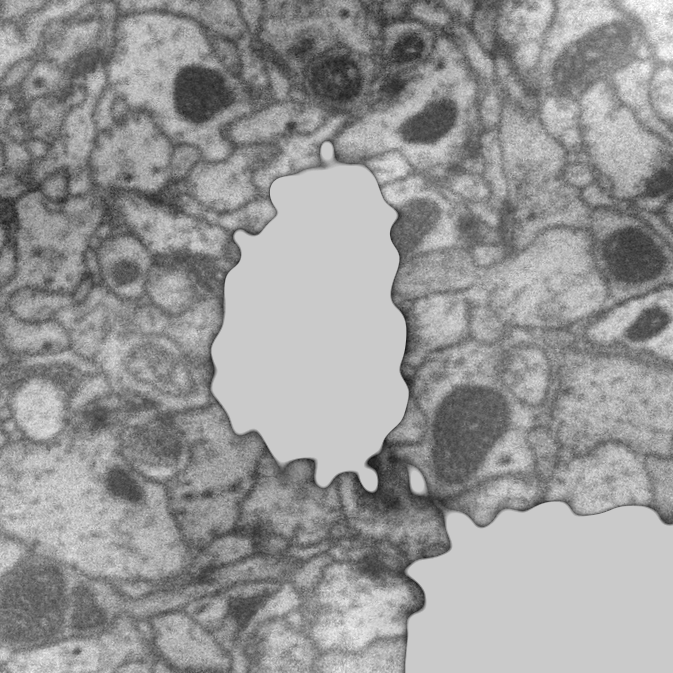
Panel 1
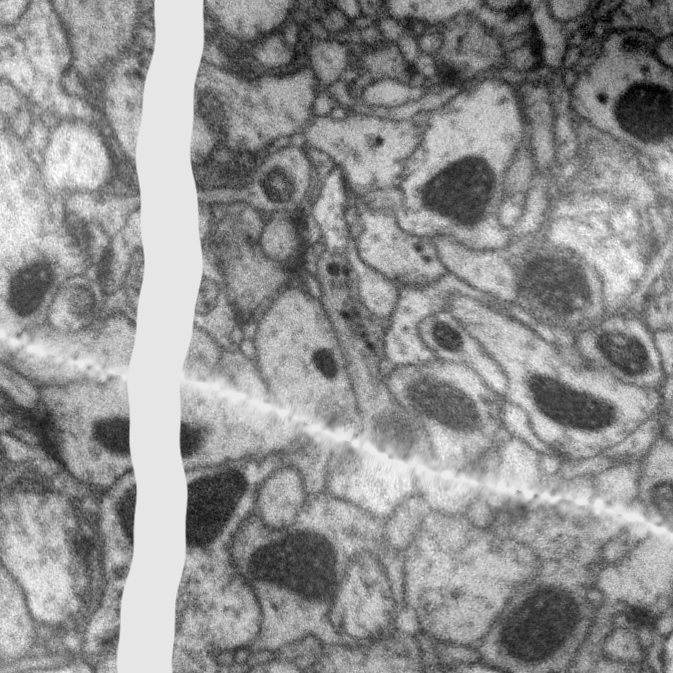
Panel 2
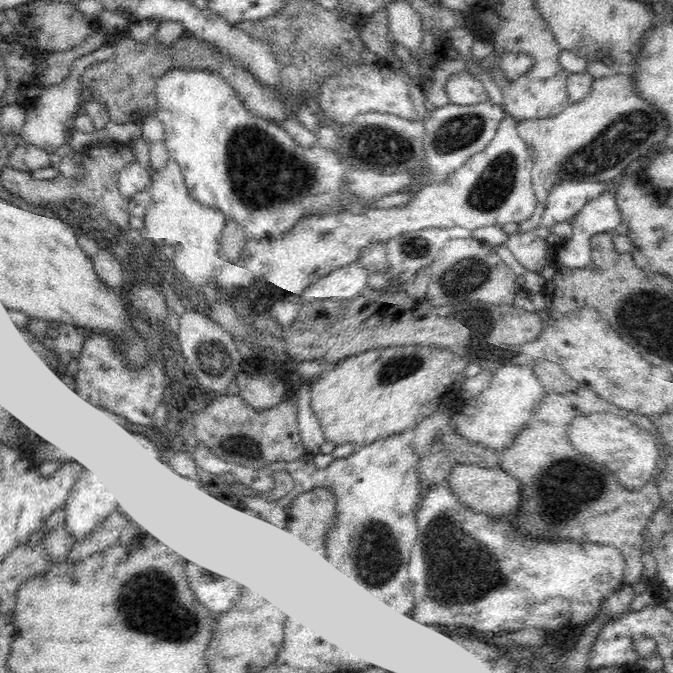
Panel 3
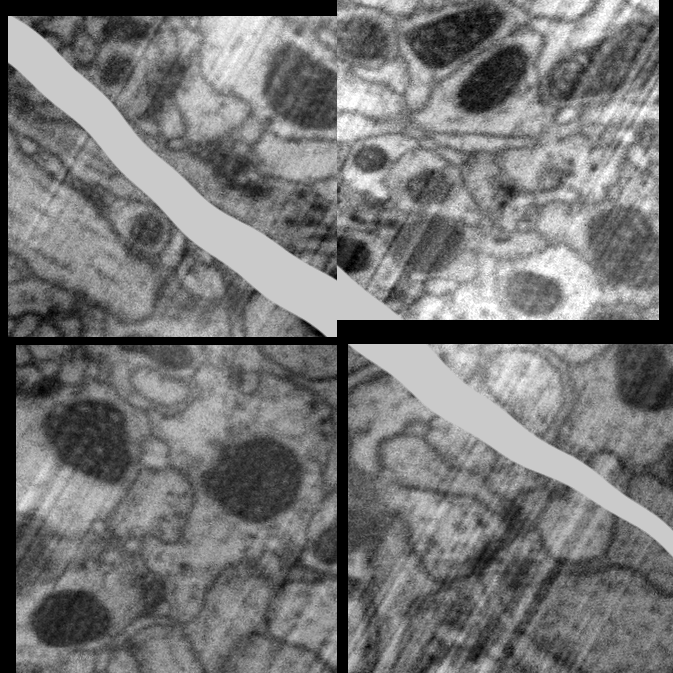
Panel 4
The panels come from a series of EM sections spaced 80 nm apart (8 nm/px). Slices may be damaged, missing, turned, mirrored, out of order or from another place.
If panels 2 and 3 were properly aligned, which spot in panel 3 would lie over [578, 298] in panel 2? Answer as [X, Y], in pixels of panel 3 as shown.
[407, 143]

